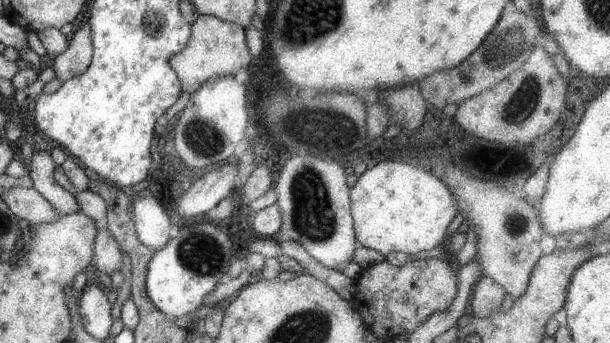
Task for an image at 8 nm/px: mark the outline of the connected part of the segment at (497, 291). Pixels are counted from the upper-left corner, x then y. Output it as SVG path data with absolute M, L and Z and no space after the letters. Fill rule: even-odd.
M481 276L472 289L469 308L476 318L484 318L499 310L503 295L506 294L490 277Z

